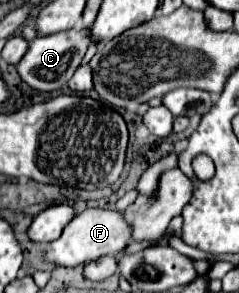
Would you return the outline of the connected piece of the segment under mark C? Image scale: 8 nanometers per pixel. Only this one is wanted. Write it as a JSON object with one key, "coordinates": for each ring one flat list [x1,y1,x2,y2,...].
{"coordinates":[[71,29,45,37,35,37,27,49,27,55,23,55,23,59,17,63,17,71,29,87,37,91,57,91,63,85,67,85,67,81,73,77,75,69,81,65,81,59,89,43,91,37,87,29]]}

